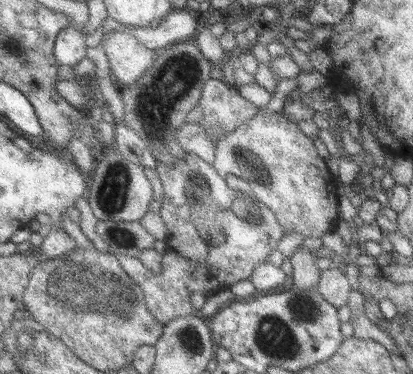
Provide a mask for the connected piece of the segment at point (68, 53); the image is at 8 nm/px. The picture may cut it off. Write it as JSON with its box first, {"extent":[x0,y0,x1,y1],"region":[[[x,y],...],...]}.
{"extent":[54,25,87,66],"region":[[[69,25],[59,33],[54,55],[60,64],[75,66],[87,56],[87,40],[81,30]]]}

